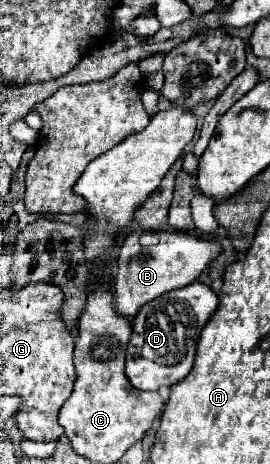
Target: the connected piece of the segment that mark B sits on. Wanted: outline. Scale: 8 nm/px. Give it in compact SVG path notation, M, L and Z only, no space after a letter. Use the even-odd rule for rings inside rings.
M133 231L125 237L119 257L117 257L117 273L113 279L113 295L115 295L115 309L127 321L133 321L135 315L141 311L143 305L149 301L191 285L203 269L215 261L223 247L217 241L201 239L187 235L183 231L159 231L157 245L141 245L141 231Z

